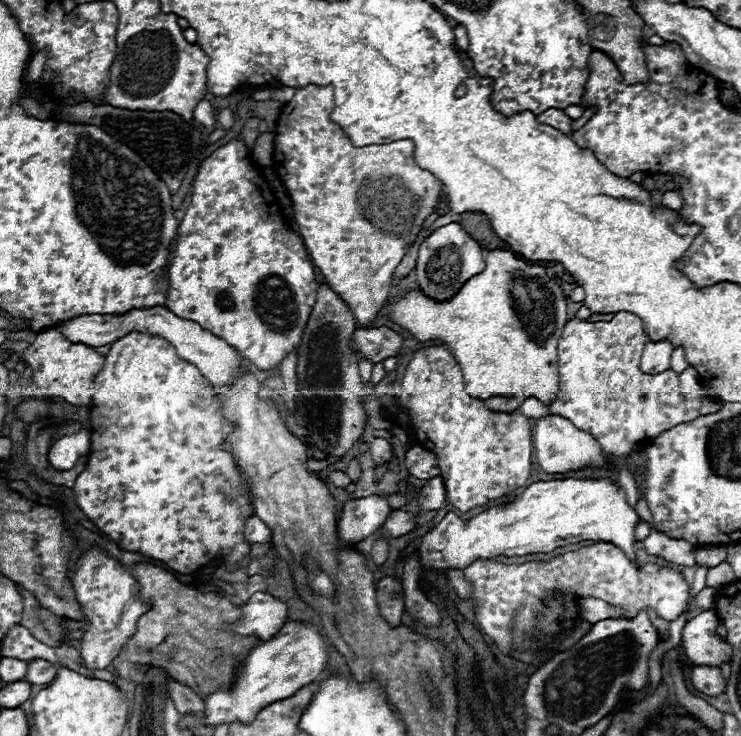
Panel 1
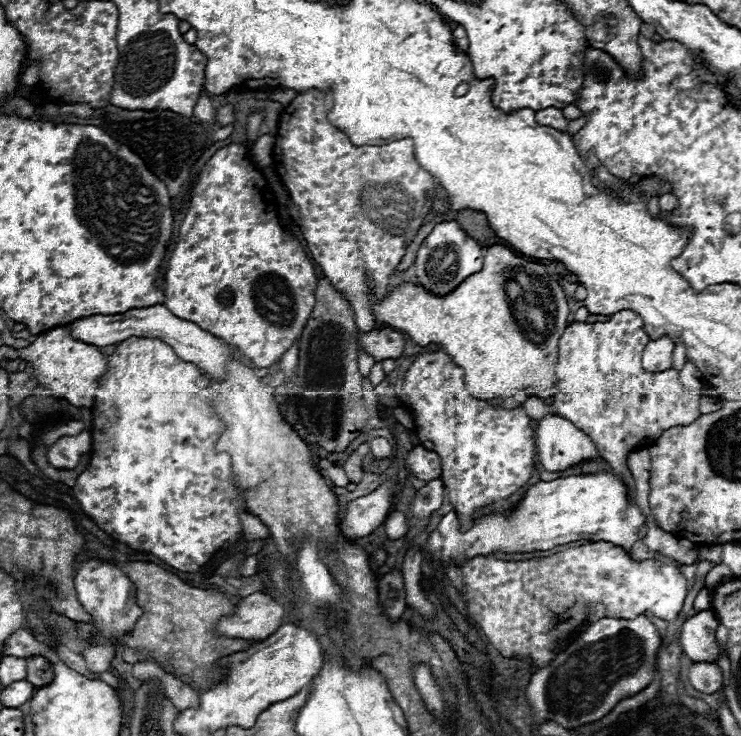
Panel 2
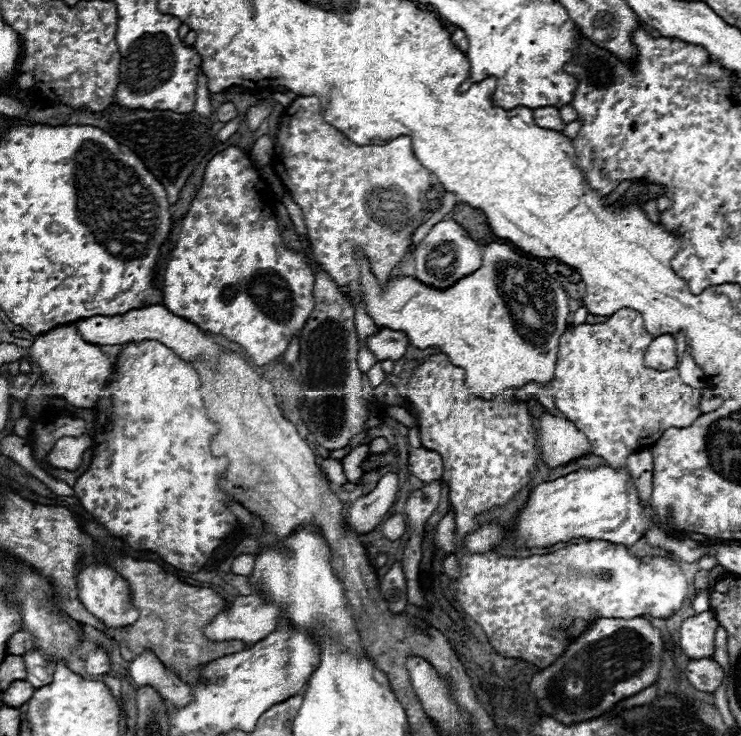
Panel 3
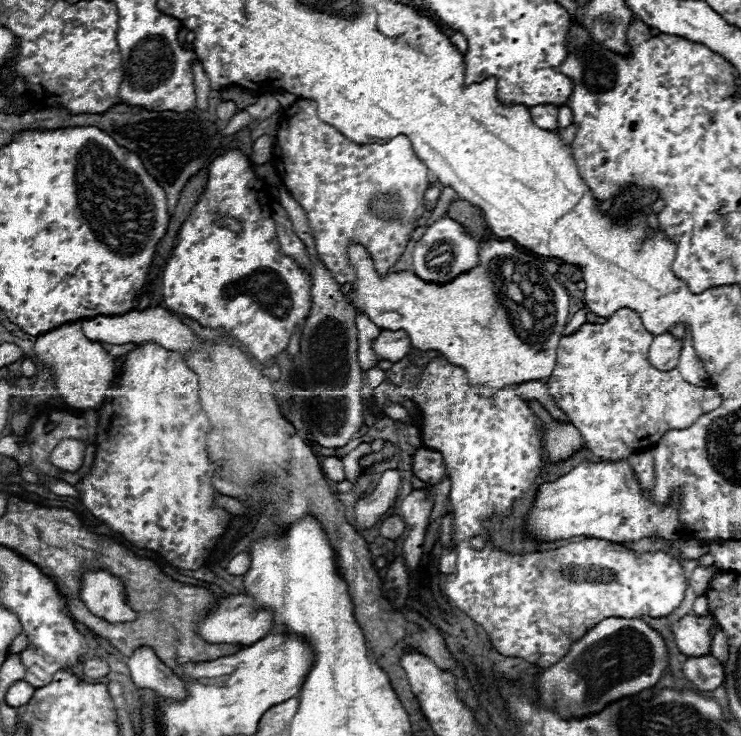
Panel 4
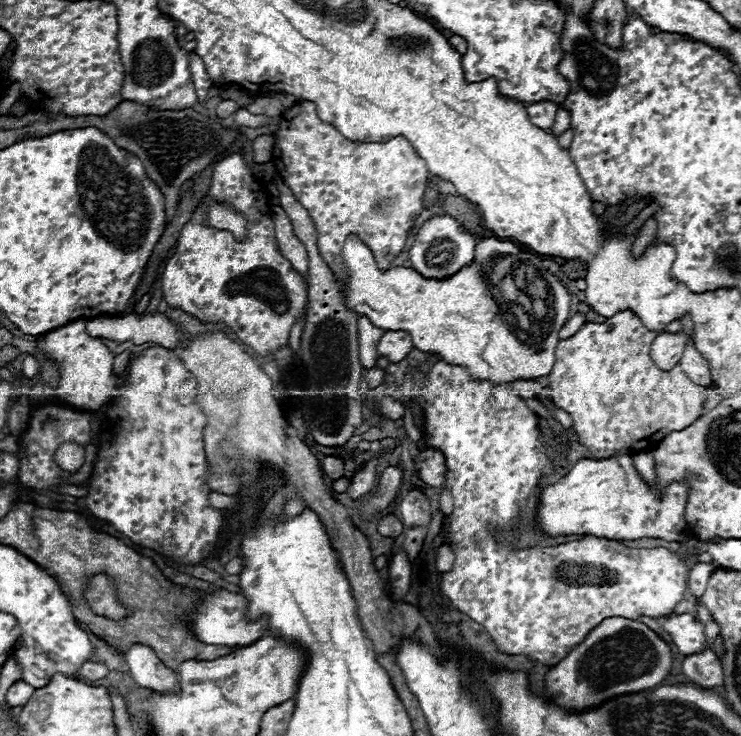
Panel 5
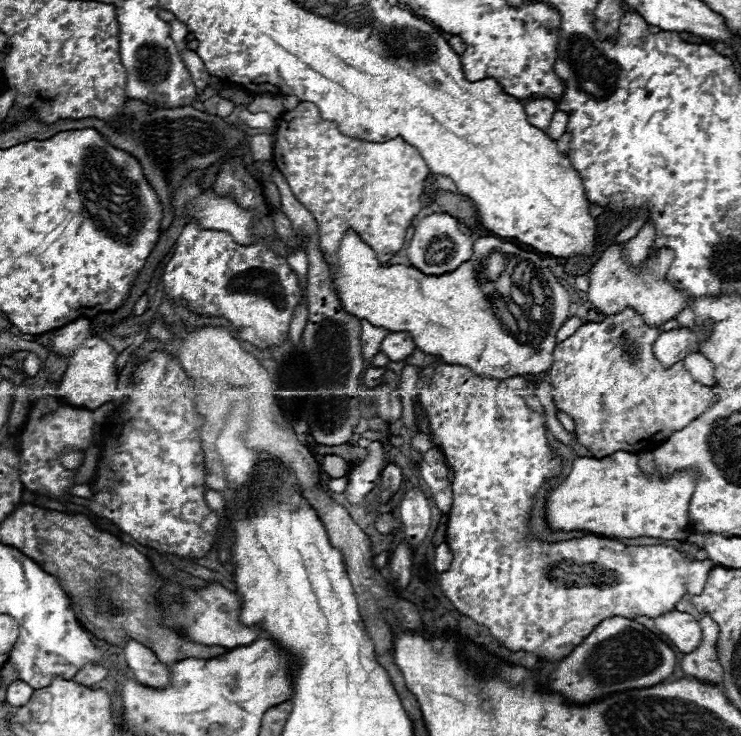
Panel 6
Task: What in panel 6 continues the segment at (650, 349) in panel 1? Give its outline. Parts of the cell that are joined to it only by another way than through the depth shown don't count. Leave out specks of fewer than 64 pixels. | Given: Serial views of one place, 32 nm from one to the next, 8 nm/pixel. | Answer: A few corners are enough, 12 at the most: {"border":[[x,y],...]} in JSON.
{"border":[[698,326],[660,332],[652,350],[664,366],[700,350]]}

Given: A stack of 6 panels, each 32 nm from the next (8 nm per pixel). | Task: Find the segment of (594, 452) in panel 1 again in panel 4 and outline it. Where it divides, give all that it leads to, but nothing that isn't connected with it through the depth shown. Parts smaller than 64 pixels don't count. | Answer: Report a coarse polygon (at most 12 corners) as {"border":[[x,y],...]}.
{"border":[[542,404],[528,406],[544,422],[544,448],[550,462],[568,458],[584,446],[572,424],[554,420]]}

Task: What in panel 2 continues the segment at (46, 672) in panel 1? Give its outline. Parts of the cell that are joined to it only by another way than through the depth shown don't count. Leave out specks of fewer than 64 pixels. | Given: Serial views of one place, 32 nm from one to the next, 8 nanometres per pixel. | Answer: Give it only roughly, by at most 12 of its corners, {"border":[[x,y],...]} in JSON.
{"border":[[44,656],[26,658],[26,680],[46,686],[54,678],[54,666]]}

